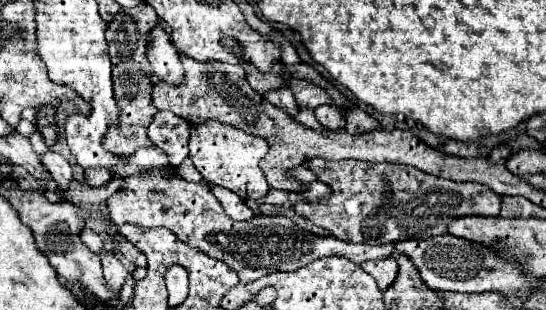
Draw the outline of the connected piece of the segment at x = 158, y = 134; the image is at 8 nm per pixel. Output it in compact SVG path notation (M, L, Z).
M158 111L147 130L149 140L169 154L171 164L177 168L187 158L189 122L169 111Z

